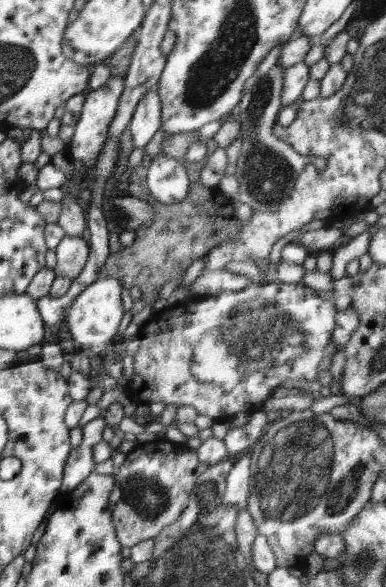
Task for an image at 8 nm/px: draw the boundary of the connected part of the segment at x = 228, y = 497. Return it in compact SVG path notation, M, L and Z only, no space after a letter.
M250 452L234 459L234 466L227 475L227 486L223 495L224 505L247 509L251 463Z

